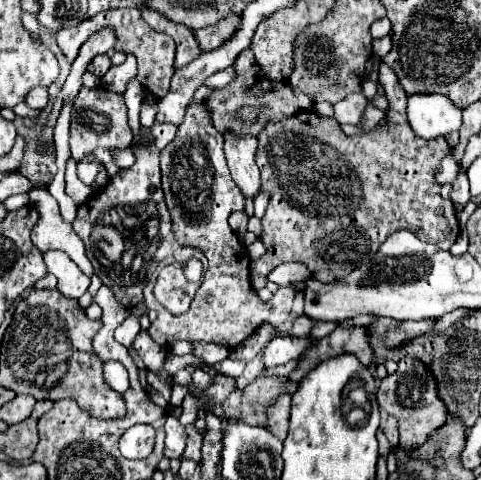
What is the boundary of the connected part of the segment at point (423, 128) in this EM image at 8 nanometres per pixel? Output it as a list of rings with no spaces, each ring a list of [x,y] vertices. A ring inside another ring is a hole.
[[[415,94],[415,96],[409,96],[407,116],[409,116],[409,124],[411,124],[413,132],[421,138],[427,138],[427,140],[437,138],[437,136],[445,136],[453,130],[459,130],[459,126],[461,126],[461,108],[451,104],[449,98],[443,96],[443,94]]]

